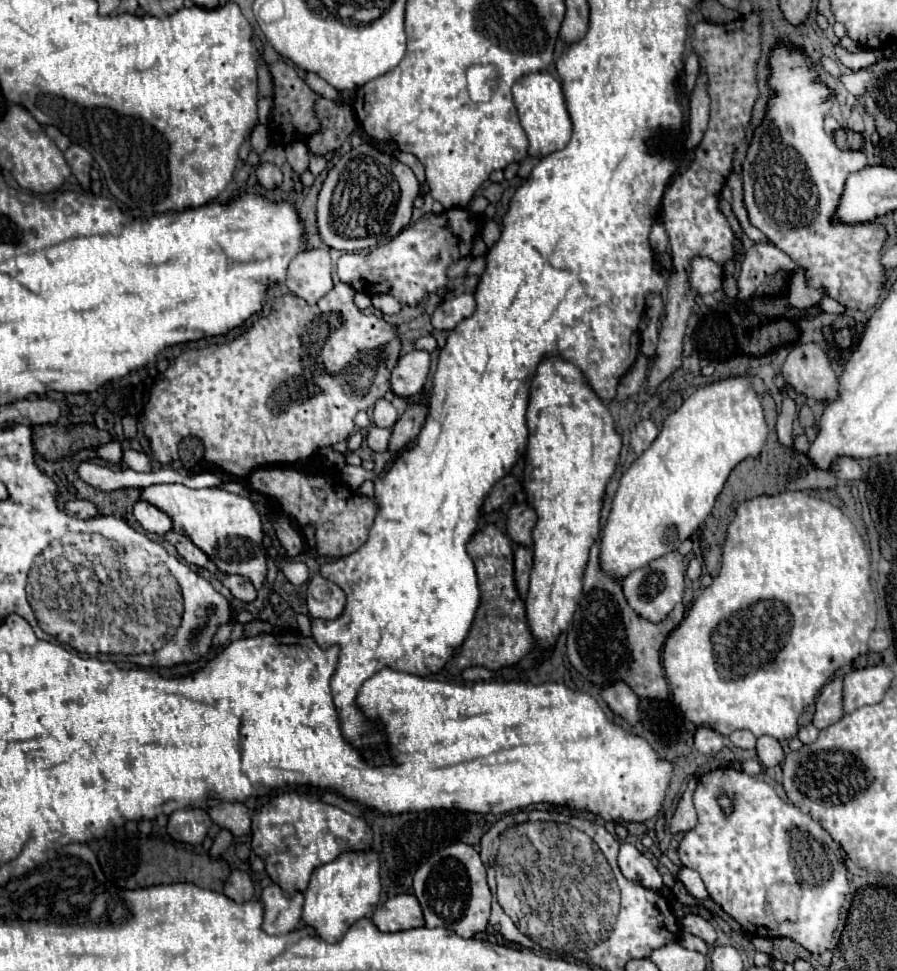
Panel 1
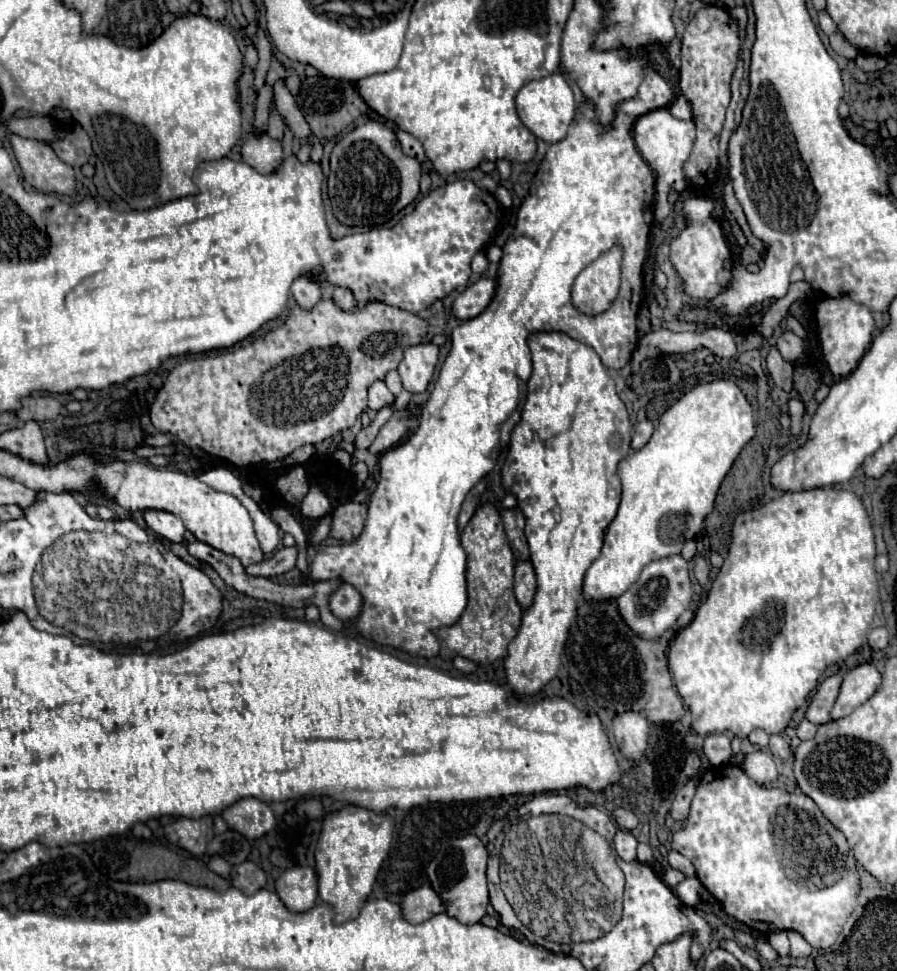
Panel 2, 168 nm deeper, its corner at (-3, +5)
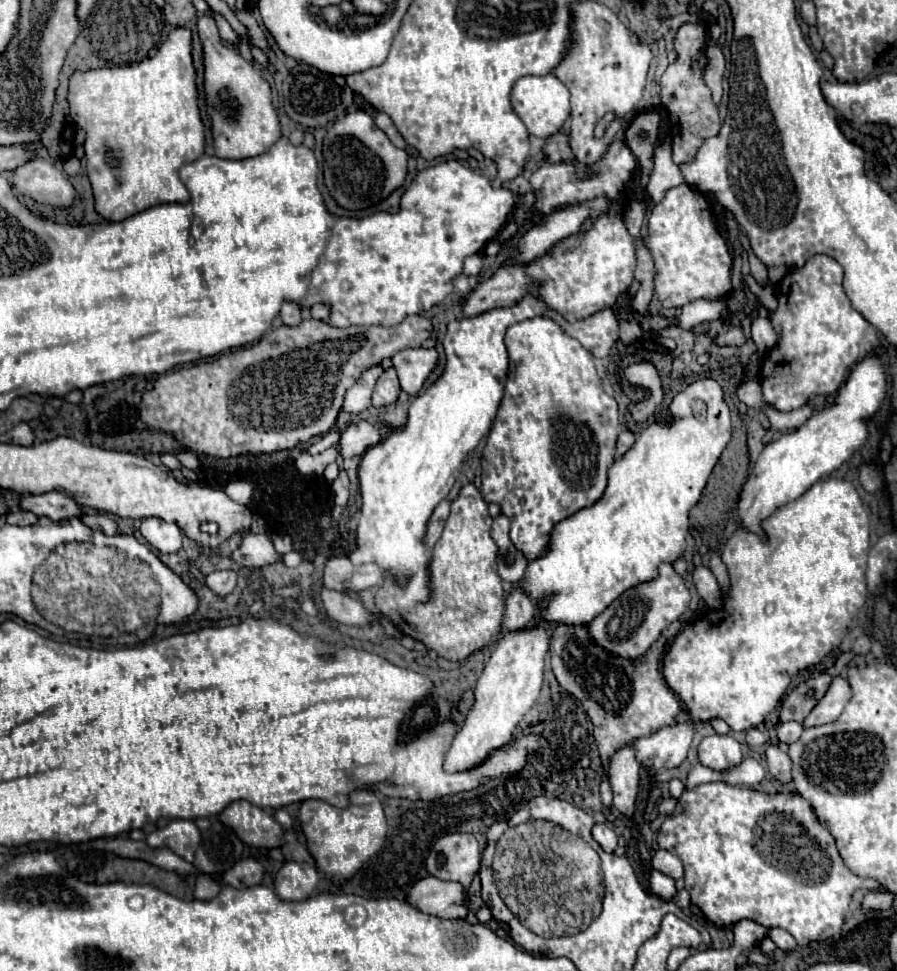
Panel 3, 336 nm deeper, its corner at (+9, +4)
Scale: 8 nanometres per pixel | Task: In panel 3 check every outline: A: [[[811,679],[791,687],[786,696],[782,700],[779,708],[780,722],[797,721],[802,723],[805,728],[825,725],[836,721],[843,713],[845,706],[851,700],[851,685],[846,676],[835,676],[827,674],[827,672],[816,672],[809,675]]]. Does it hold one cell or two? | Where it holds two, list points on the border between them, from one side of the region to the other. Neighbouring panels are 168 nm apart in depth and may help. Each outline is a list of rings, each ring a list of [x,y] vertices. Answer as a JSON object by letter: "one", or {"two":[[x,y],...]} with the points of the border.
{"A":{"two":[[832,677],[823,696],[812,707],[803,723]]}}

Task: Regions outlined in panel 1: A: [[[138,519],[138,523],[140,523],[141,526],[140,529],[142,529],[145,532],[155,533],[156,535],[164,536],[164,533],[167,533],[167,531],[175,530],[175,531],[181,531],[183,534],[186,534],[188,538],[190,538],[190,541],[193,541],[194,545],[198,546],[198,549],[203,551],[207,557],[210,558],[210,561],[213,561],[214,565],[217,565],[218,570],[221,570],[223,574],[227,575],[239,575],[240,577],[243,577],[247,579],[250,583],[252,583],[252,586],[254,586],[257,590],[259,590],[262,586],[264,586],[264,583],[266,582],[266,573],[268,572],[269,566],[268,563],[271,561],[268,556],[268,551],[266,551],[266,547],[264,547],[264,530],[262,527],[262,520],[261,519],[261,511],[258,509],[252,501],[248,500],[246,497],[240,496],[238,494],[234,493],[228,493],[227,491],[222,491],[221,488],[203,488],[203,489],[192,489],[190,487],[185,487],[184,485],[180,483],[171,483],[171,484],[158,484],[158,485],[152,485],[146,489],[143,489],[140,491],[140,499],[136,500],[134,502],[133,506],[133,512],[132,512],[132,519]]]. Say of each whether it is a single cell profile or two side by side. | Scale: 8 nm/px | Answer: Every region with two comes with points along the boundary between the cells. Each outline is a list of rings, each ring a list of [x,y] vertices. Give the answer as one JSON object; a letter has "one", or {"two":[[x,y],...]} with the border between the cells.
{"A":{"two":[[140,499],[145,499],[163,510],[170,517],[174,528]]}}

